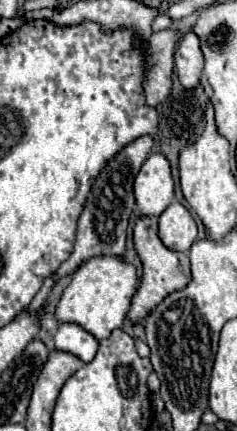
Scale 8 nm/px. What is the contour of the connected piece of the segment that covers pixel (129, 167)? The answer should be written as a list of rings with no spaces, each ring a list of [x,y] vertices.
[[[142,136],[138,140],[134,140],[132,144],[128,144],[126,148],[122,148],[108,164],[106,168],[100,172],[100,176],[96,178],[94,186],[92,186],[92,192],[86,200],[86,206],[78,218],[78,232],[76,232],[76,244],[74,244],[74,252],[72,256],[60,264],[60,268],[50,274],[42,288],[38,290],[38,294],[32,298],[32,302],[28,304],[28,308],[40,308],[48,294],[52,292],[54,284],[72,274],[74,270],[78,270],[86,260],[90,258],[96,258],[96,256],[118,256],[122,258],[126,248],[124,248],[124,242],[126,242],[126,226],[128,226],[128,216],[134,208],[134,192],[132,192],[132,184],[134,184],[134,178],[142,166],[142,160],[146,160],[146,156],[150,154],[152,150],[152,138],[150,136]]]

